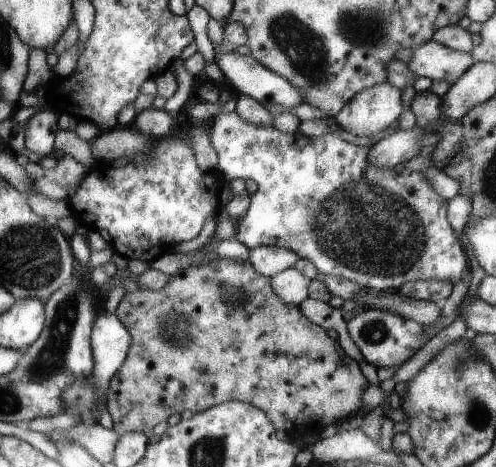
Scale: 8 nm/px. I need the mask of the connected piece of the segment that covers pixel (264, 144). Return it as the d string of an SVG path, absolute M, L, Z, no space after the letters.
M235 110L231 113L223 113L211 120L211 141L214 148L219 154L219 172L226 177L240 176L242 179L251 178L258 184L257 191L251 195L251 205L244 218L240 220L238 231L234 239L241 242L249 250L264 245L273 247L286 247L298 254L299 258L312 259L316 264L320 275L325 277L346 277L353 280L363 287L384 290L390 288L396 292L405 282L408 281L446 281L458 284L464 280L466 272L470 272L468 265L468 257L464 254L465 248L460 244L455 227L448 220L448 200L431 185L431 179L427 177L425 172L411 171L404 168L398 174L398 170L394 168L382 168L374 166L370 162L371 148L363 146L355 146L342 138L338 138L332 133L326 133L319 137L308 137L299 131L294 133L284 133L276 130L273 126L265 127L252 124L250 121L244 120Z

